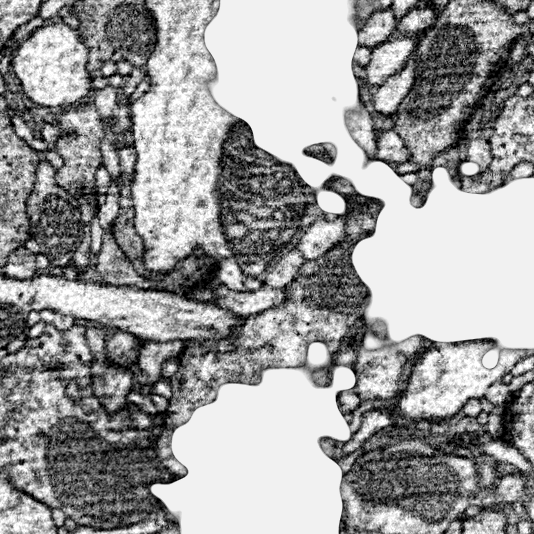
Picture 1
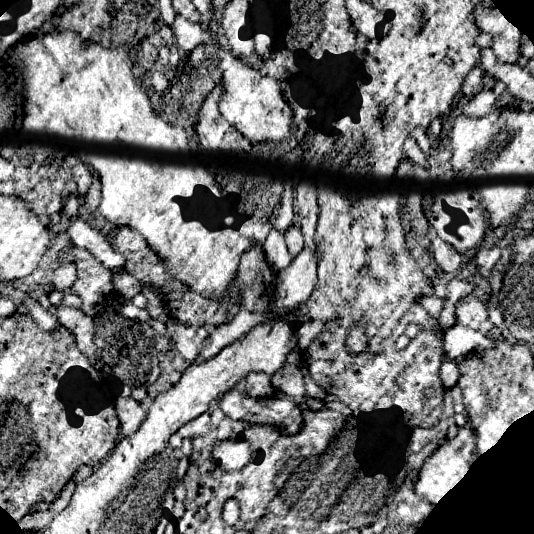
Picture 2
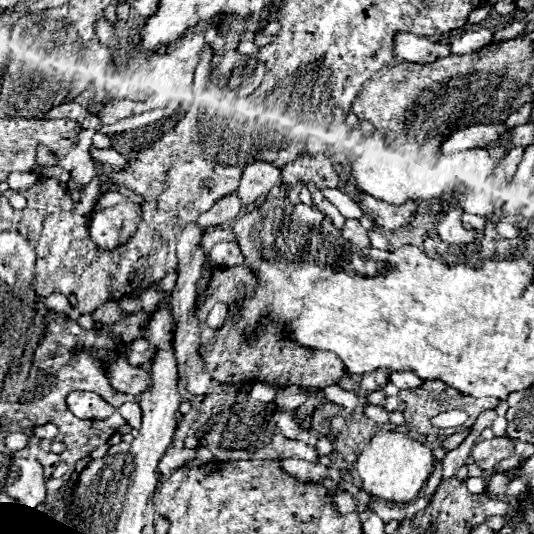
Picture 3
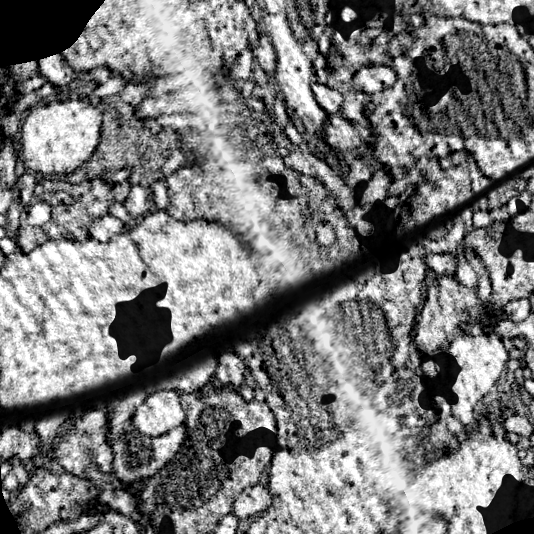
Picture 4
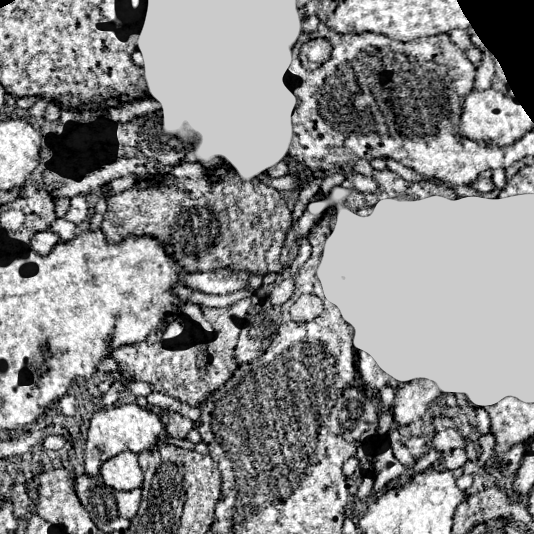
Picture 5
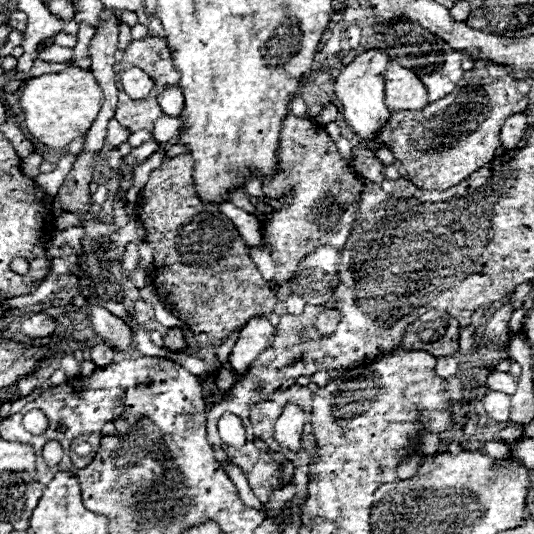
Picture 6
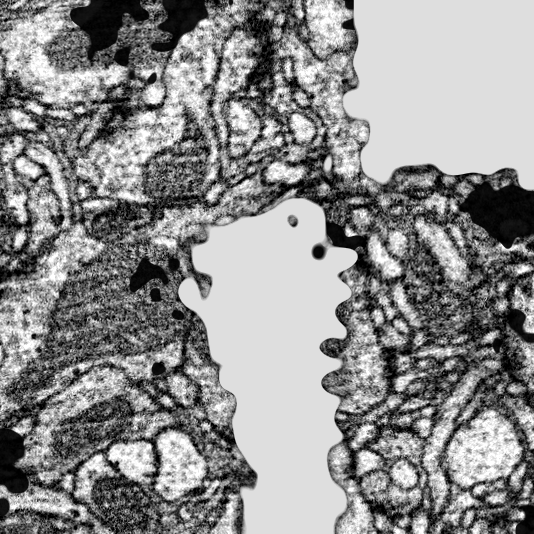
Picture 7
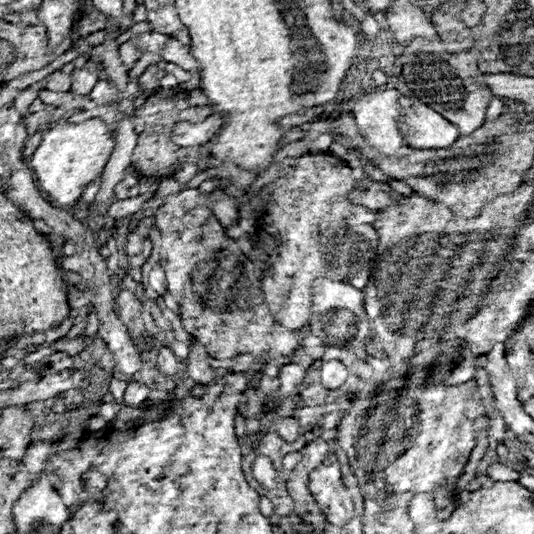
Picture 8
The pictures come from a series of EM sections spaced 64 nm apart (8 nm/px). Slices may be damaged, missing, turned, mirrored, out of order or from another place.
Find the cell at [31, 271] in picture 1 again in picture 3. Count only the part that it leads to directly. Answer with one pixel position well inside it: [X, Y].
[175, 456]

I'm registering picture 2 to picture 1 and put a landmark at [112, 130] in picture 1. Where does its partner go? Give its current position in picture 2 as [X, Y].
[103, 238]

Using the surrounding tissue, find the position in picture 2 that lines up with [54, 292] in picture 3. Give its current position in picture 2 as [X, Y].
[349, 406]

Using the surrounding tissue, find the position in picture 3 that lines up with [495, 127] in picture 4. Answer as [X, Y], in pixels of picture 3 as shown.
[6, 307]

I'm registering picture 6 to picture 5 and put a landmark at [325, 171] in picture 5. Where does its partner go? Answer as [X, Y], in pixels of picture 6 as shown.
[201, 395]

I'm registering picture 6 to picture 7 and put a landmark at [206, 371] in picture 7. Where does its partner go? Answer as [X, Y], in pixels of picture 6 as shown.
[331, 179]

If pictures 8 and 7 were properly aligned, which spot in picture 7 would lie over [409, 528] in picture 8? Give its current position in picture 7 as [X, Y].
[167, 77]

